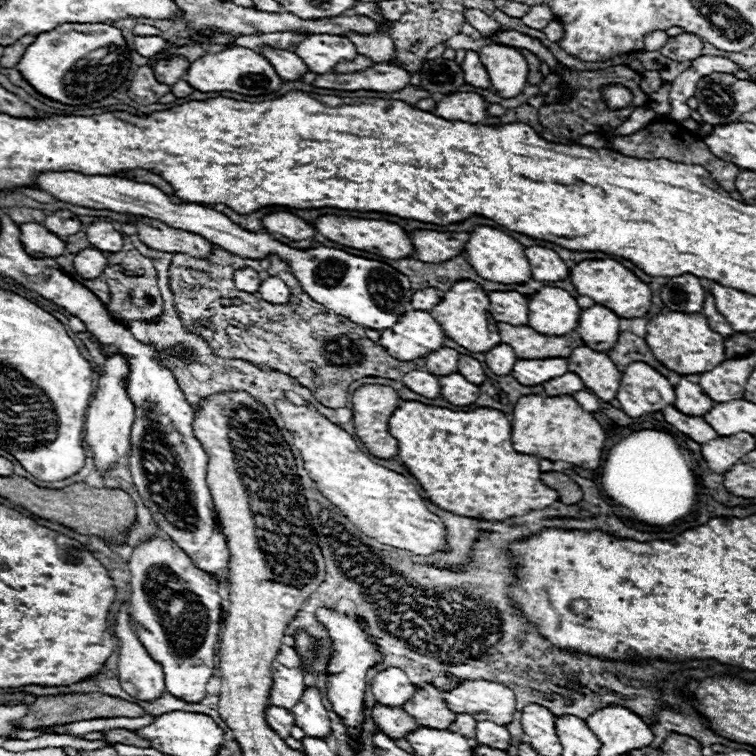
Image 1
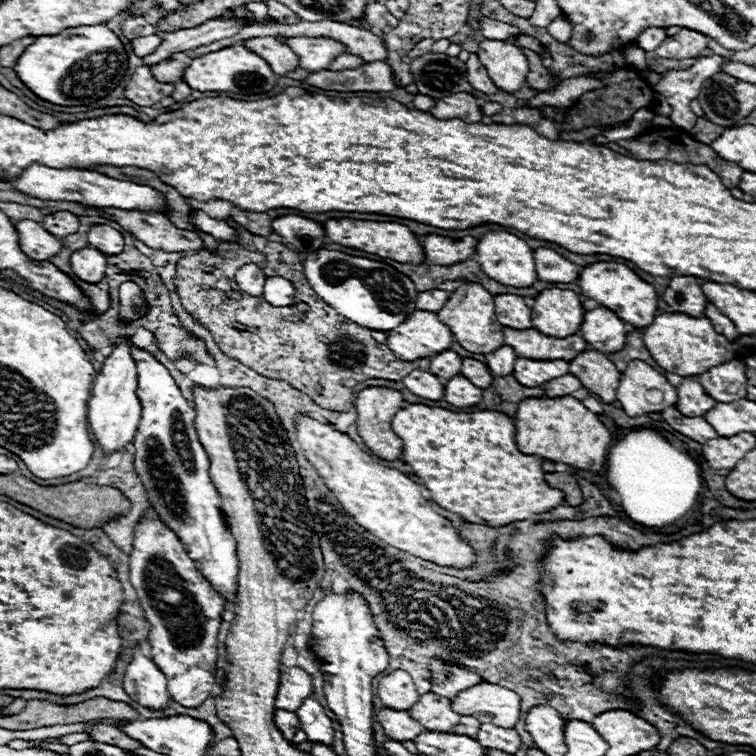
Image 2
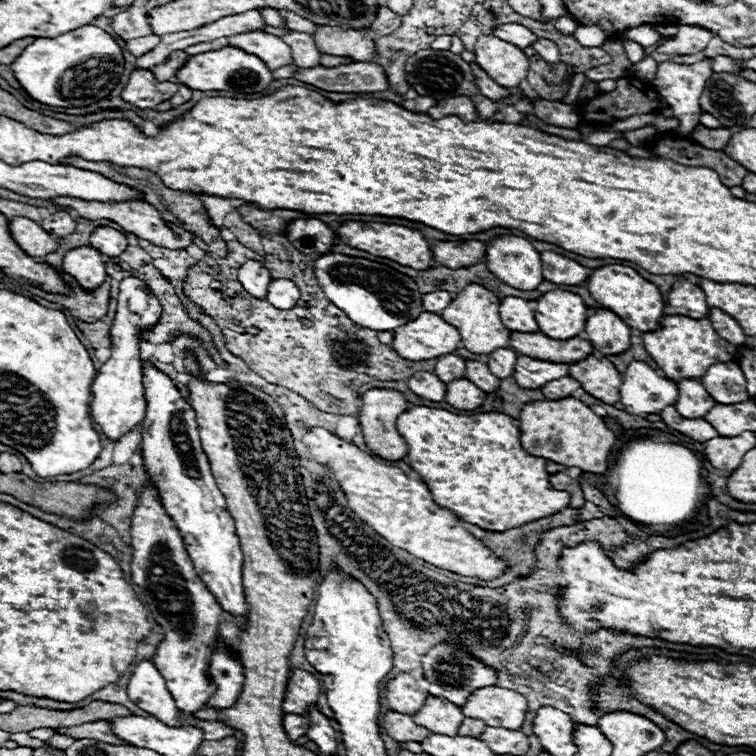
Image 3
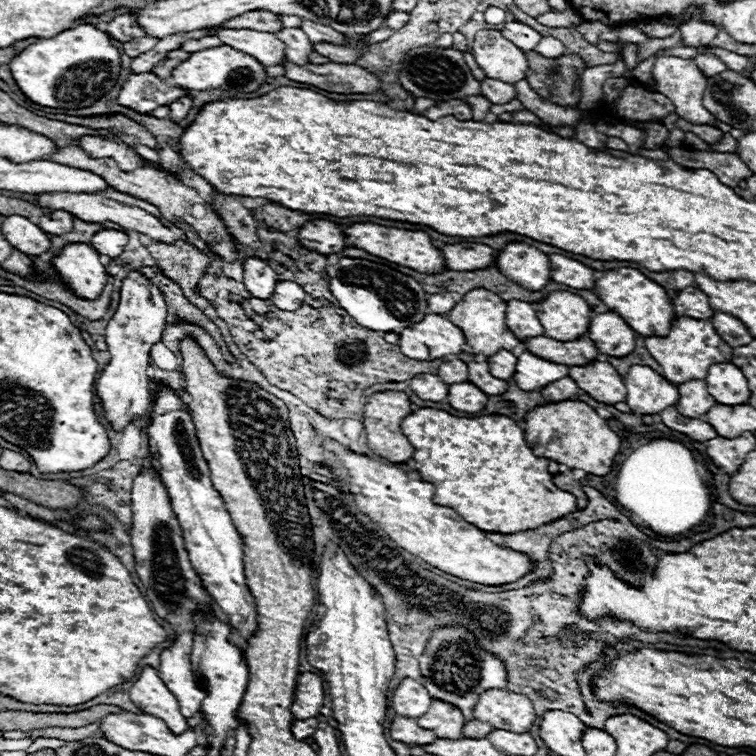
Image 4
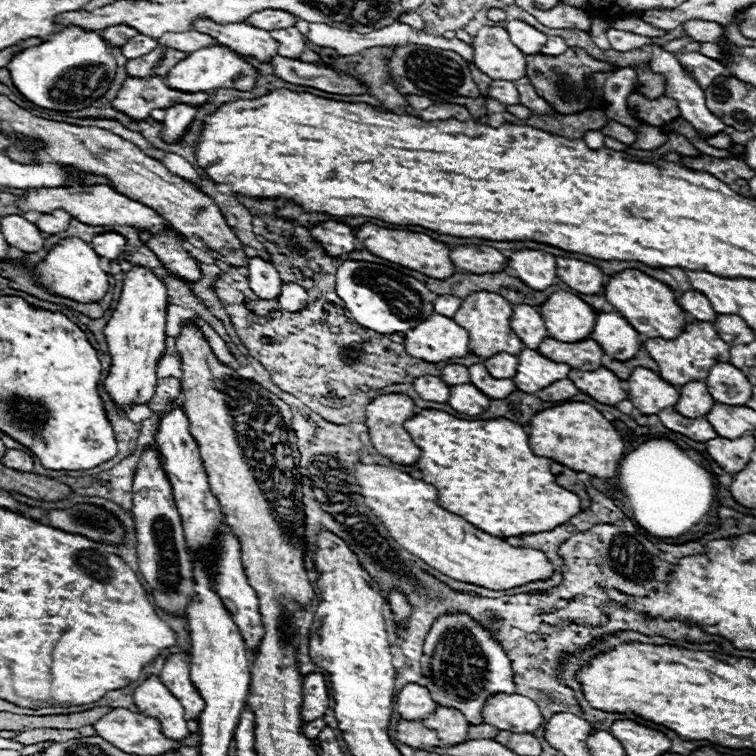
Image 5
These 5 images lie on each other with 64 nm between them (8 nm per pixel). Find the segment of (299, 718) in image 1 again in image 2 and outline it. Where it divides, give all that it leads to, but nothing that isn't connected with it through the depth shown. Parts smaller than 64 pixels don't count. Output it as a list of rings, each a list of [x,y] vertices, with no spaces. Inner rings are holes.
[[[308,698],[298,708],[298,718],[302,724],[302,730],[308,734],[310,742],[320,742],[332,748],[334,744],[334,728],[332,720],[324,714],[324,708],[318,704],[316,698]]]

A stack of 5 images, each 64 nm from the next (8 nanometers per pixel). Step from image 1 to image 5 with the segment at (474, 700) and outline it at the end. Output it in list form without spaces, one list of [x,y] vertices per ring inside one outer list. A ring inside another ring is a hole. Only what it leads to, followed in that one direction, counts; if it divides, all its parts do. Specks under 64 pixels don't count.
[[[496,694],[482,710],[484,722],[508,732],[536,732],[544,716],[536,702],[520,694]]]

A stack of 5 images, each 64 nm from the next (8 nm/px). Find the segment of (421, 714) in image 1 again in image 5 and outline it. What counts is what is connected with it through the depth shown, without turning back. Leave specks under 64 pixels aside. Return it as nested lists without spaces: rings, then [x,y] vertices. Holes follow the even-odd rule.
[[[438,706],[436,712],[430,718],[422,720],[422,724],[426,728],[436,730],[438,738],[442,740],[442,744],[460,744],[462,740],[470,740],[468,738],[470,722],[466,722],[462,712],[458,712],[454,708]]]

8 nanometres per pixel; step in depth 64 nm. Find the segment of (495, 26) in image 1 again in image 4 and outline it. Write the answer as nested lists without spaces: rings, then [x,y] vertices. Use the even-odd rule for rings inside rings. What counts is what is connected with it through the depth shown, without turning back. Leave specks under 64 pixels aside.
[[[506,22],[502,34],[504,34],[512,44],[516,44],[520,50],[524,50],[524,52],[534,50],[534,48],[538,46],[538,42],[542,40],[542,36],[540,36],[536,30],[532,30],[530,26],[526,26],[526,24],[522,24],[522,22]]]

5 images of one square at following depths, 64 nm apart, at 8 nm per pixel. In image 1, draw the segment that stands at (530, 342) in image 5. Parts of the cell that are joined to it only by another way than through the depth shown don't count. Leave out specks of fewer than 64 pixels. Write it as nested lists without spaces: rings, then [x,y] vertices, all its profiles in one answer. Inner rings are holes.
[[[490,292],[490,314],[496,322],[510,326],[528,324],[528,300],[518,292]]]

